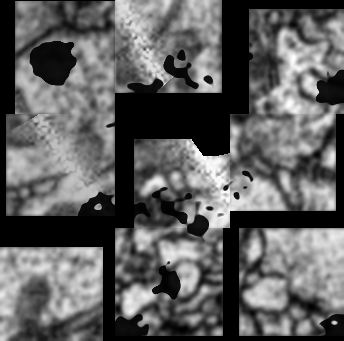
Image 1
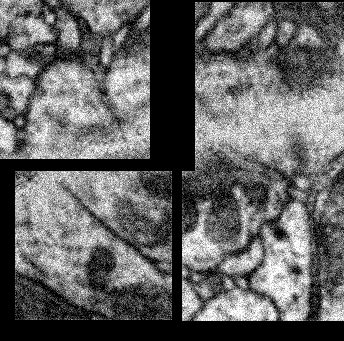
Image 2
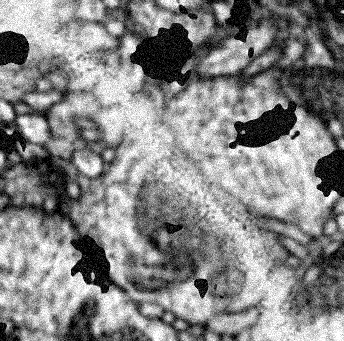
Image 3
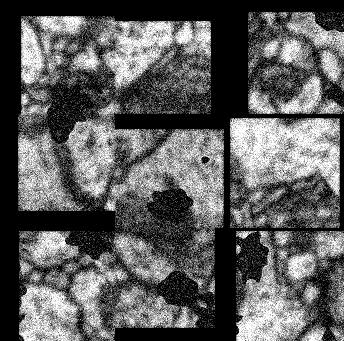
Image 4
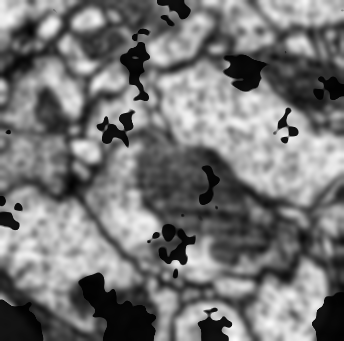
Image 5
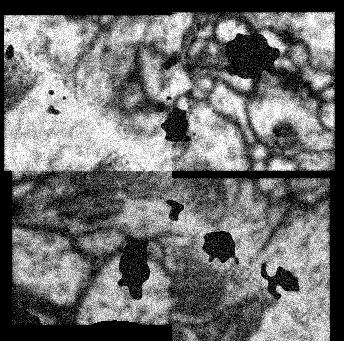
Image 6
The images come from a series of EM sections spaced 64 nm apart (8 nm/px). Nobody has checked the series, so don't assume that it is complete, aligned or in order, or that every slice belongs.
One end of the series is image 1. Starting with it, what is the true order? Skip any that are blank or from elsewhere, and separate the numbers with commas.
1, 2, 3, 4, 5, 6

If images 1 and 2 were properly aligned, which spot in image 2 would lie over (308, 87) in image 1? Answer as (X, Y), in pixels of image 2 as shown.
(255, 253)

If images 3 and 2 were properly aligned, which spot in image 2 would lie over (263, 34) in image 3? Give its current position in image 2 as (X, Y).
(253, 11)

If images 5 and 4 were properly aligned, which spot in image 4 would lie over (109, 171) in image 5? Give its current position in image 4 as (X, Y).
(275, 294)

